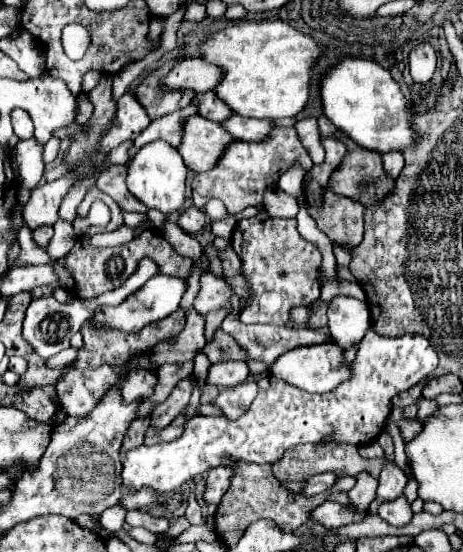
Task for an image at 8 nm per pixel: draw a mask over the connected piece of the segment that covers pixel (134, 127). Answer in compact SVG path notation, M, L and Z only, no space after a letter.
M124 93L118 99L118 111L112 127L106 133L106 139L102 141L102 151L110 151L124 143L126 139L134 139L144 127L150 125L150 117L146 109L140 107L140 101L134 93Z

